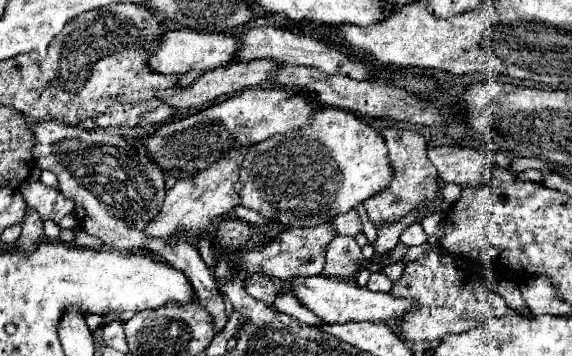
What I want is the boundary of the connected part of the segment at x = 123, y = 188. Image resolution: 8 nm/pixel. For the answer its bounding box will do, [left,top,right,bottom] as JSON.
[28,122,228,332]

